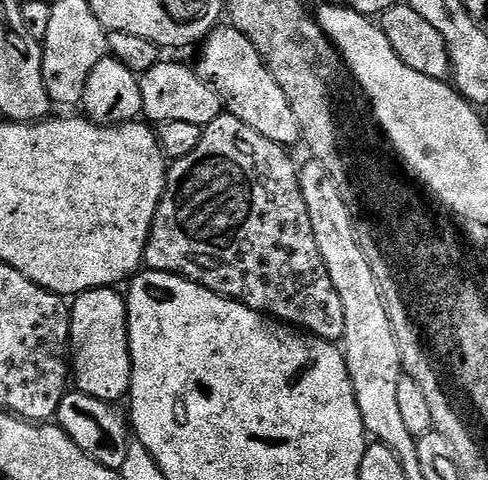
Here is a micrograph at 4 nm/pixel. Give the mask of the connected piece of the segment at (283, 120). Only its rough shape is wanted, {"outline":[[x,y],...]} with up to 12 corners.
{"outline":[[219,24],[200,80],[228,113],[277,146],[302,133],[252,40]]}

